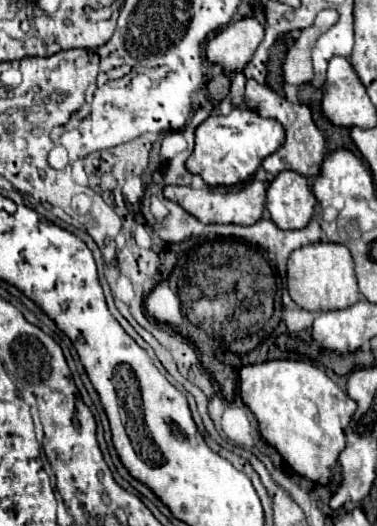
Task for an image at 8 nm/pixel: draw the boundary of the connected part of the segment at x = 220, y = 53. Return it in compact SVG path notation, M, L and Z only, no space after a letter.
M244 17L218 31L206 43L206 57L212 65L222 65L226 73L242 71L254 57L262 37L262 25L254 17Z

